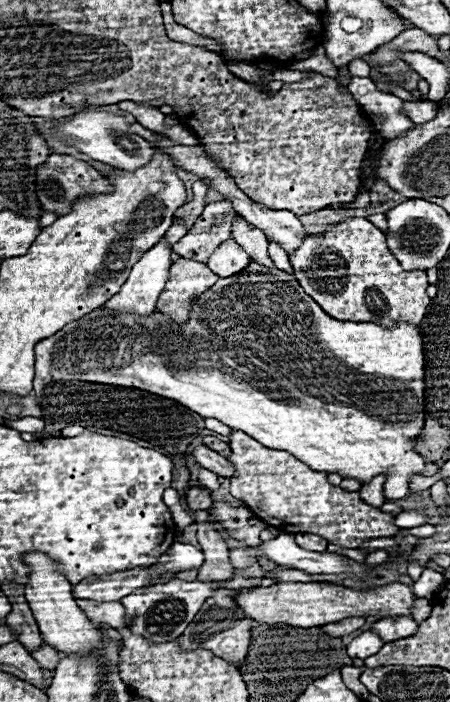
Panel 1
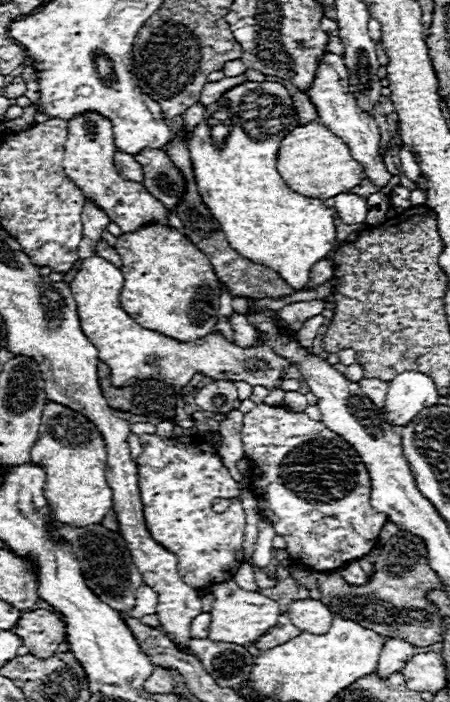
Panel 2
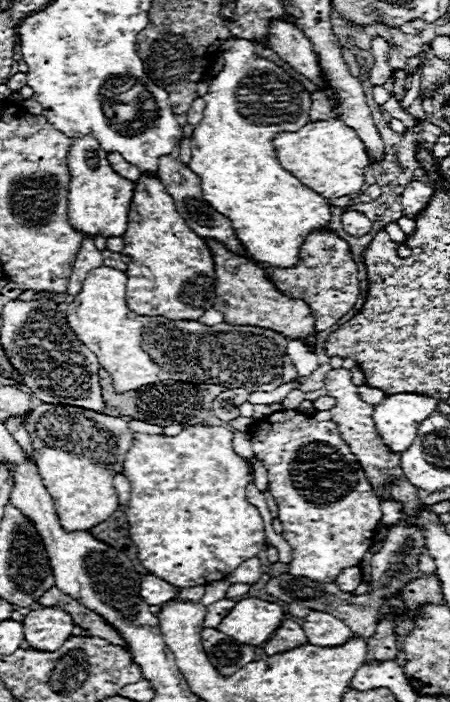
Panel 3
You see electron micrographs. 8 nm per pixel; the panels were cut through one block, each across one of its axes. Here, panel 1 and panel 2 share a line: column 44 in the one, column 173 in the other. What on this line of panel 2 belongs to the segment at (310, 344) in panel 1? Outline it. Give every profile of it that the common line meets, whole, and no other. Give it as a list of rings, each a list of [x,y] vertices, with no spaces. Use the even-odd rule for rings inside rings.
[[[92,256],[82,262],[80,272],[70,284],[72,296],[76,298],[78,318],[82,332],[96,344],[98,356],[110,366],[110,382],[116,388],[132,386],[138,380],[164,380],[166,384],[180,390],[186,386],[196,372],[212,380],[248,382],[250,386],[264,386],[268,390],[280,388],[290,362],[278,356],[260,336],[256,336],[254,346],[240,348],[236,342],[228,342],[220,332],[202,336],[194,342],[178,342],[160,332],[142,328],[130,314],[120,306],[120,288],[124,286],[124,274],[104,258]]]

